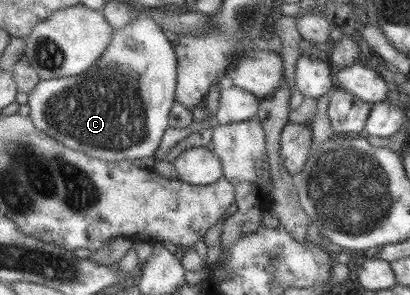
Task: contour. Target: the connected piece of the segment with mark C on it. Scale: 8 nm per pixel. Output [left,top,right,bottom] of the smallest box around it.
[26,17,176,161]

